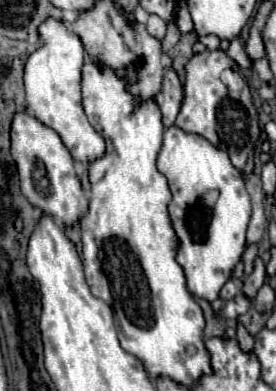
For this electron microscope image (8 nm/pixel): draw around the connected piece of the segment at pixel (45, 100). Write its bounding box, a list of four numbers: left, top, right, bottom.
[24,18,104,164]

